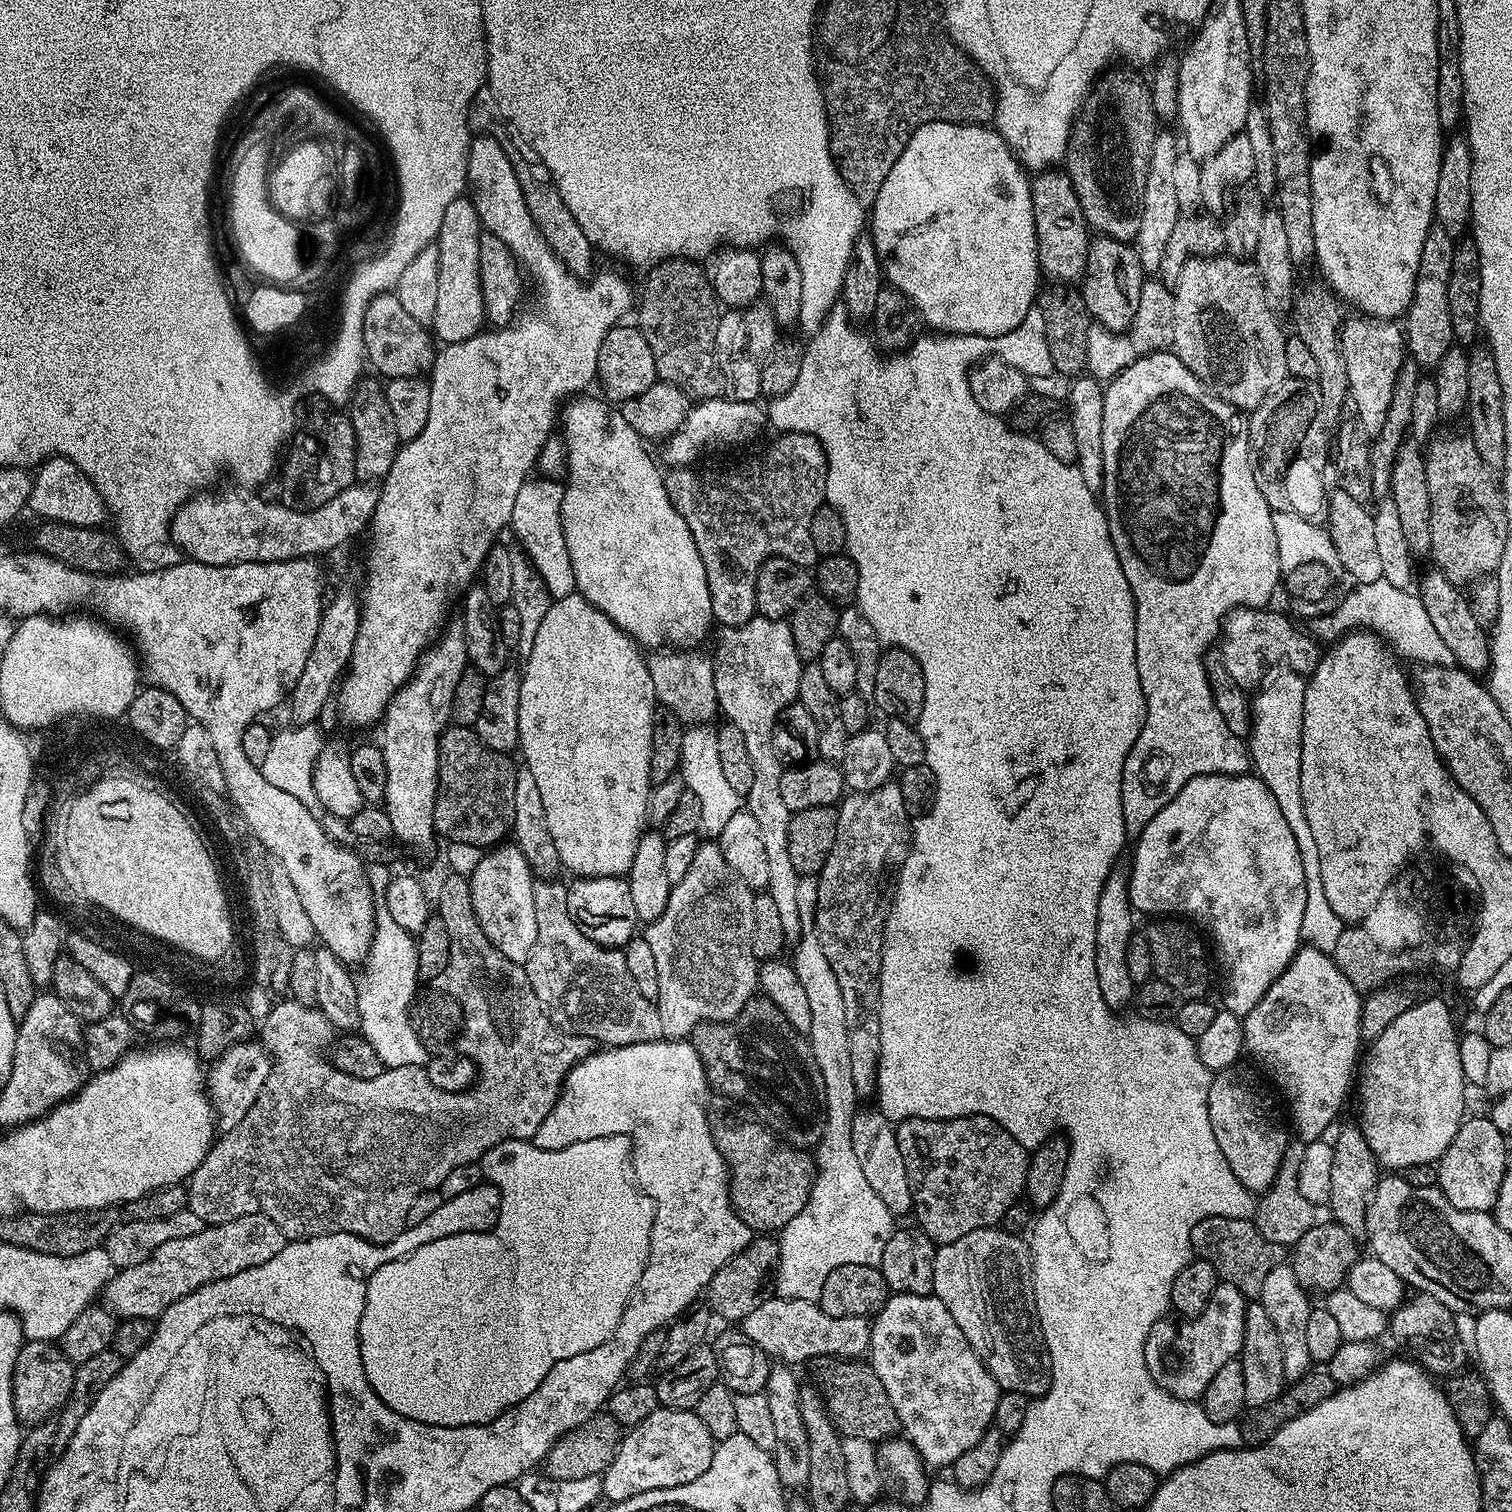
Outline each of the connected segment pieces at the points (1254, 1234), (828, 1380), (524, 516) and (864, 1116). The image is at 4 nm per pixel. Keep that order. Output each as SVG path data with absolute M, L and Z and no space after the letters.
M1211 1216L1194 1226L1190 1242L1193 1253L1199 1259L1210 1262L1217 1277L1223 1283L1238 1286L1238 1290L1246 1298L1259 1297L1262 1282L1266 1282L1270 1270L1274 1270L1274 1266L1285 1263L1286 1260L1285 1245L1262 1238L1251 1219Z
M819 1357L811 1361L810 1367L816 1375L815 1383L820 1395L824 1397L824 1405L828 1407L830 1418L840 1431L841 1437L849 1441L852 1439L879 1442L895 1433L892 1431L897 1431L896 1411L894 1406L890 1406L890 1398L886 1398L886 1386L882 1386L878 1374L874 1374L871 1363L860 1358Z
M538 478L525 480L518 490L517 499L511 511L510 530L513 531L519 547L527 554L542 577L551 599L560 599L575 591L573 567L570 565L569 550L561 524L561 500L563 485L557 480Z
M879 1110L857 1111L853 1118L853 1144L855 1155L866 1173L866 1183L874 1189L874 1194L886 1202L893 1217L909 1215L912 1212L910 1178L906 1178L906 1158L902 1158L902 1150L898 1150L893 1121L887 1120Z

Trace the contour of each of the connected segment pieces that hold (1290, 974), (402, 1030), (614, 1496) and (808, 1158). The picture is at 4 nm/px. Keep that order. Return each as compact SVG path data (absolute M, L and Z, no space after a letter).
M1304 946L1296 953L1290 966L1286 966L1286 970L1272 983L1270 990L1266 990L1262 1002L1258 1002L1258 1006L1254 1006L1254 1010L1250 1010L1250 1014L1243 1017L1244 1047L1247 1055L1261 1060L1268 1067L1273 1080L1271 1083L1276 1083L1288 1099L1295 1135L1305 1142L1321 1139L1325 1135L1324 1131L1335 1122L1336 1115L1348 1096L1348 1087L1351 1084L1353 1087L1358 1057L1362 1052L1361 1003L1362 994L1346 978L1346 974L1338 970L1331 955L1325 949L1323 952L1320 948Z
M386 912L376 915L371 948L362 971L364 974L357 983L360 1034L374 1047L387 1069L398 1066L423 1067L430 1057L422 1046L410 1011L420 984L415 937L392 922Z
M656 1408L654 1414L648 1415L647 1418L642 1418L642 1422L638 1422L634 1427L627 1429L627 1431L621 1435L618 1454L614 1454L614 1462L610 1462L610 1466L602 1474L603 1499L617 1504L626 1498L634 1498L634 1494L646 1494L646 1490L670 1490L674 1486L686 1486L686 1482L694 1482L694 1478L698 1478L698 1474L706 1474L706 1470L710 1467L710 1458L714 1458L716 1445L717 1441L712 1439L710 1430L706 1430L706 1426L702 1426L702 1418L698 1418L695 1411L678 1410L677 1408Z
M716 1104L707 1109L708 1121L714 1142L728 1166L728 1194L732 1198L732 1209L746 1222L756 1234L776 1234L781 1228L802 1210L810 1198L812 1183L816 1178L816 1161L811 1151L795 1148L781 1140L775 1132L765 1128L763 1123L755 1119L744 1120L739 1124L736 1120L728 1120L728 1108L724 1104Z

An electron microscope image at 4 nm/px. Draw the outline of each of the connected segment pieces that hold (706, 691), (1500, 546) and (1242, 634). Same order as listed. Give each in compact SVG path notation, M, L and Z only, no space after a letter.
M656 650L647 657L657 701L688 726L704 726L718 716L716 664L700 651L704 650Z
M1437 435L1428 441L1424 452L1426 482L1430 486L1430 556L1431 559L1436 559L1435 567L1440 573L1457 586L1464 586L1473 580L1481 580L1483 576L1493 575L1500 567L1502 554L1506 550L1506 538L1510 534L1501 485L1497 477L1496 480L1492 477L1495 476L1493 469L1489 468L1487 462L1478 454L1471 435L1463 435Z
M1235 608L1224 617L1218 637L1218 655L1226 666L1226 674L1245 690L1255 689L1265 679L1264 656L1272 664L1285 660L1289 672L1311 674L1322 655L1321 645L1307 631L1299 632L1282 613L1268 611L1264 608Z

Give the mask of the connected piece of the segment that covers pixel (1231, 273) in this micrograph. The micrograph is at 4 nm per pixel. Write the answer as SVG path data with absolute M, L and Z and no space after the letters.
M1227 254L1219 256L1191 256L1182 266L1180 281L1174 285L1172 294L1174 298L1174 338L1172 339L1171 351L1176 353L1181 362L1207 386L1213 394L1220 400L1230 402L1234 407L1241 410L1254 410L1271 394L1278 385L1289 379L1286 370L1286 332L1280 329L1280 324L1276 321L1273 305L1268 299L1264 283L1260 280L1260 275L1256 272L1255 263L1244 258L1237 258Z

